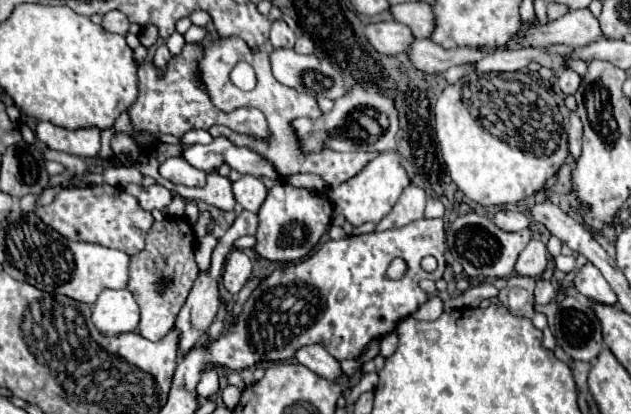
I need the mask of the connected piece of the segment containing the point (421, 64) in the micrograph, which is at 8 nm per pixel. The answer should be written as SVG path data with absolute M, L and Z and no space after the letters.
M413 39L407 47L407 57L411 65L423 73L445 71L453 65L463 65L469 61L477 61L495 49L441 49L433 45L429 39Z

